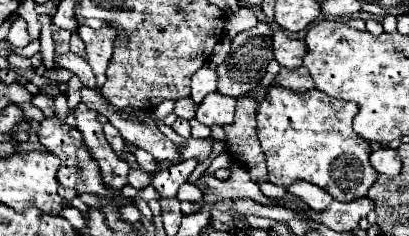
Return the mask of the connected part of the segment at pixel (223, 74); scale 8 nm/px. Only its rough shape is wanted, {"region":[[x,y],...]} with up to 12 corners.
{"region":[[275,23],[231,41],[217,67],[219,93],[245,95],[273,59]]}

